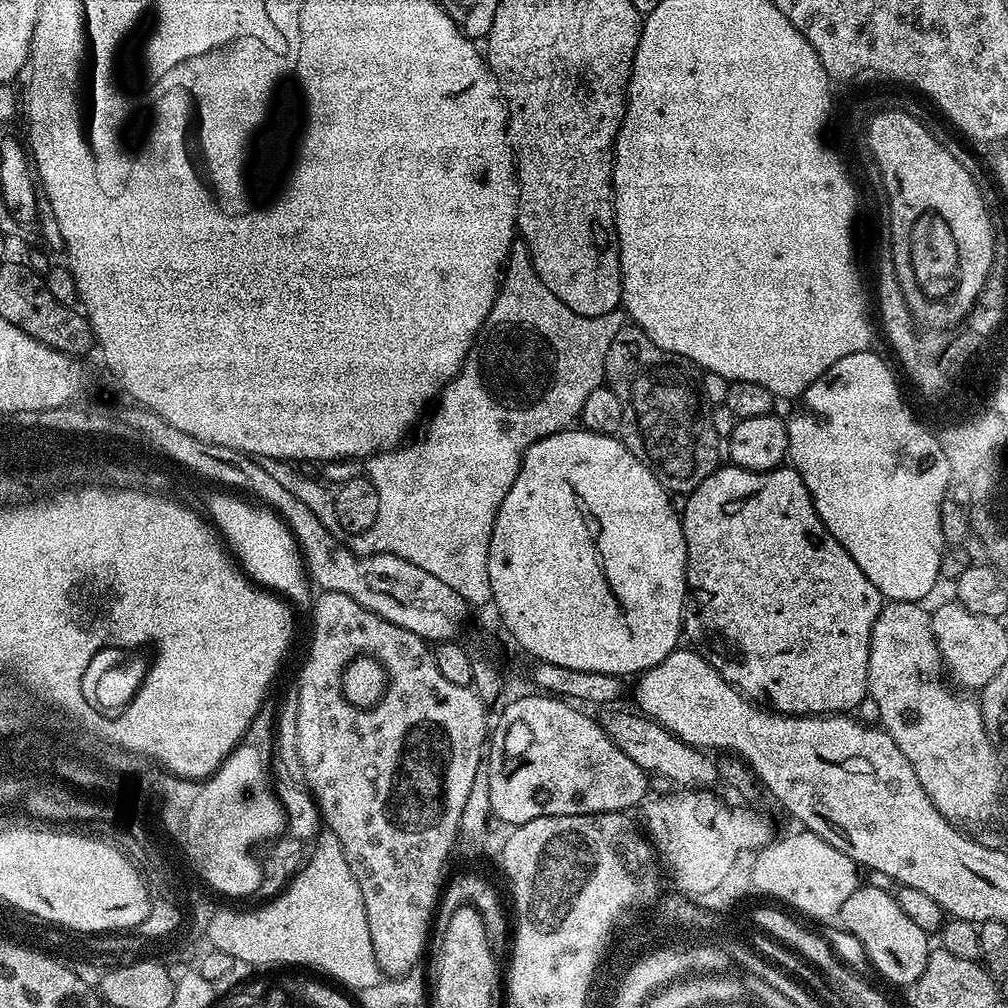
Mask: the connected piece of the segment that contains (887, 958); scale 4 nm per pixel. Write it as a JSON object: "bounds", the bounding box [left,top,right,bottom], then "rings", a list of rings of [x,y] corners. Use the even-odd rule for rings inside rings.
{"bounds":[838,886,930,986],"rings":[[[861,886],[842,902],[842,910],[838,917],[839,923],[844,923],[844,928],[864,947],[864,952],[868,955],[868,960],[873,964],[871,966],[885,981],[892,984],[905,984],[911,986],[916,983],[916,979],[926,970],[928,953],[930,951],[929,933],[918,930],[918,926],[910,918],[906,918],[906,913],[902,911],[902,906],[898,906],[895,895],[891,891],[887,892],[884,888],[867,888]]]}

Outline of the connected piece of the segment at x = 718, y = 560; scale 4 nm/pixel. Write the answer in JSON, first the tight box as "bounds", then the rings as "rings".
{"bounds":[682,466,885,716],"rings":[[[721,466],[716,471],[706,477],[704,481],[693,492],[687,493],[688,500],[682,504],[682,519],[684,521],[684,537],[686,538],[686,558],[688,559],[688,592],[690,599],[686,604],[684,613],[683,631],[693,640],[691,643],[699,648],[704,659],[711,662],[722,674],[722,678],[726,678],[726,682],[730,682],[743,696],[761,706],[767,706],[771,711],[786,716],[822,716],[825,714],[848,714],[859,706],[868,696],[868,663],[870,662],[870,634],[874,630],[874,622],[878,618],[881,608],[884,607],[885,597],[880,595],[880,591],[874,586],[874,582],[870,582],[870,578],[866,578],[866,574],[862,574],[862,570],[858,566],[858,562],[854,562],[854,558],[850,558],[850,554],[846,554],[846,550],[834,538],[834,534],[830,534],[830,530],[826,530],[826,526],[822,522],[822,518],[818,518],[818,510],[814,510],[814,502],[810,498],[810,490],[806,490],[806,482],[802,482],[802,478],[797,474],[795,468],[791,466],[781,466],[779,468],[771,468],[768,472],[755,472],[754,470],[746,470],[735,466]]]}

